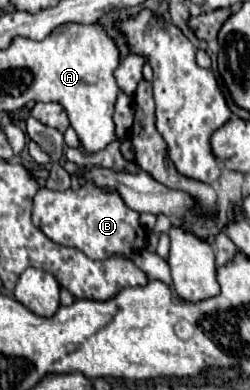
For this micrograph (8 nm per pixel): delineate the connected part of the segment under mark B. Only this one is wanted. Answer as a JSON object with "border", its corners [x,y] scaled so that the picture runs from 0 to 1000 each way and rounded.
{"border":[[[344,467],[312,487],[192,487],[160,482],[136,508],[128,569],[224,626],[328,641],[368,667],[416,667],[448,651],[528,656],[560,631],[576,585],[552,569],[552,544],[512,538],[472,497],[424,497],[376,472]]]}

